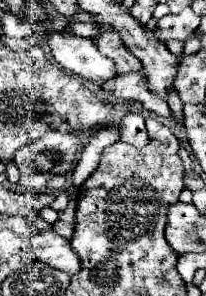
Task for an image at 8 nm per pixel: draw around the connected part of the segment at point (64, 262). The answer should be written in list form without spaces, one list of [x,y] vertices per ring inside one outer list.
[[[52,230],[38,232],[30,240],[30,246],[32,246],[36,260],[40,260],[56,270],[62,270],[70,276],[74,276],[80,270],[78,254],[70,248],[70,242]]]

